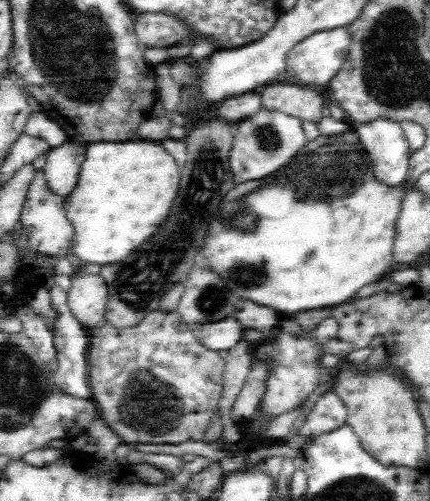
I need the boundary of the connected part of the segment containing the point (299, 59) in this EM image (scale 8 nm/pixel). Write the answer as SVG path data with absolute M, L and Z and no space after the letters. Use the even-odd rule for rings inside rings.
M346 25L308 35L288 52L284 71L280 71L278 81L288 81L294 85L310 85L310 88L327 87L342 67L350 44L349 29Z

